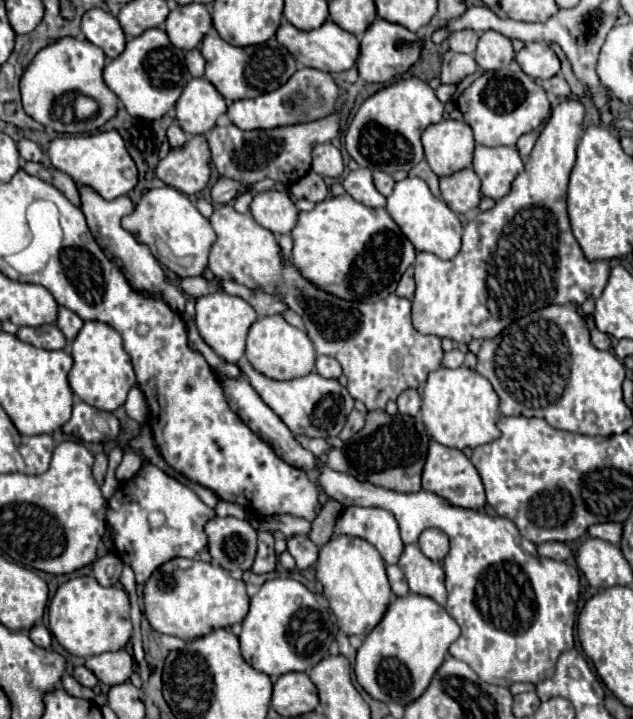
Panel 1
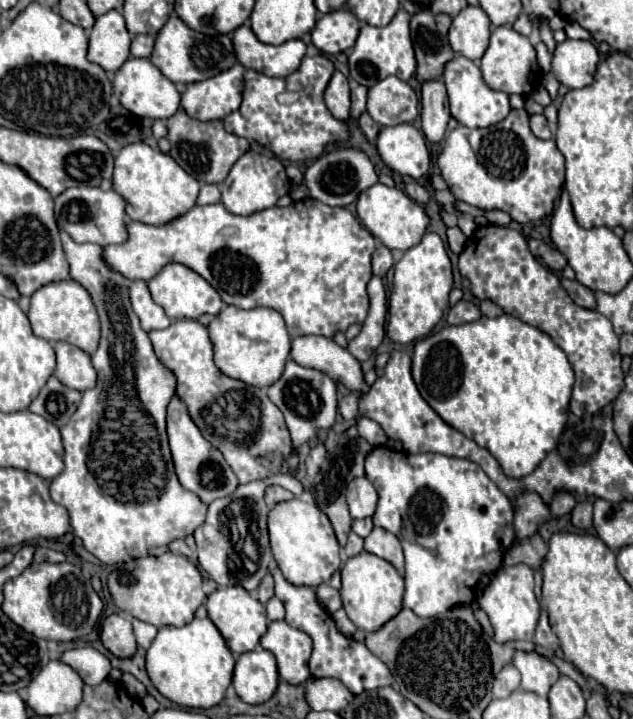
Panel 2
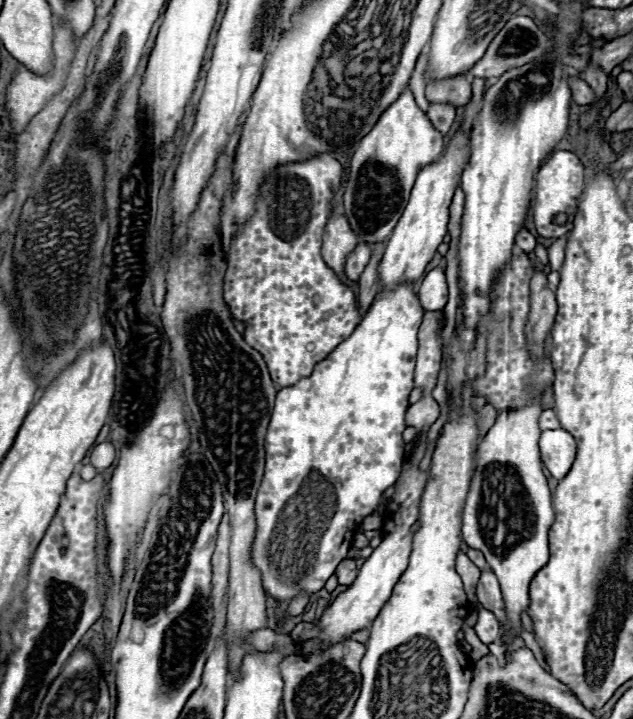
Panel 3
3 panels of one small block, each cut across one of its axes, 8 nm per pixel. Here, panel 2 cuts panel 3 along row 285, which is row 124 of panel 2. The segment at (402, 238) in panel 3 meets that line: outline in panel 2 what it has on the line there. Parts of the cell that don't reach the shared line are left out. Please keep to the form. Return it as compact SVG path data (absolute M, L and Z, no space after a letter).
M388 76L368 90L368 114L380 126L396 126L400 122L414 122L420 116L418 96L408 82Z

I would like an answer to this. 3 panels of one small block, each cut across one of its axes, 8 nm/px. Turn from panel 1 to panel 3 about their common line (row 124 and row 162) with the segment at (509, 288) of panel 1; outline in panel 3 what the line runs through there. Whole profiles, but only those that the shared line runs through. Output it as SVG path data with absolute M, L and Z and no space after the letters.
M556 150L546 158L536 176L536 198L534 198L534 224L540 236L560 238L572 230L576 214L576 202L584 190L584 166L580 158L568 150Z

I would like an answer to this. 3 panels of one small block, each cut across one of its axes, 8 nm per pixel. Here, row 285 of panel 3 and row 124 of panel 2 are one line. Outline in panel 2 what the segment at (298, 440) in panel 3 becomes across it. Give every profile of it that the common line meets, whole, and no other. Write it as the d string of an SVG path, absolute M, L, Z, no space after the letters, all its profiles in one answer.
M412 124L382 128L376 140L378 154L386 166L402 176L422 178L430 168L430 152L424 134Z

